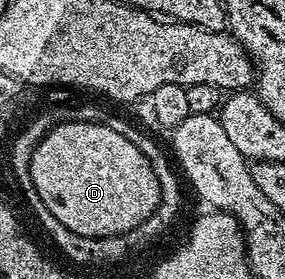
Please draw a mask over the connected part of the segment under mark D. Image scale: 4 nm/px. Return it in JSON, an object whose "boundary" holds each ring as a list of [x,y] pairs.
{"boundary":[[[71,120],[66,124],[58,124],[47,131],[44,139],[38,143],[34,153],[30,155],[30,177],[36,186],[36,194],[44,206],[68,230],[85,236],[125,236],[133,233],[146,218],[157,210],[161,200],[161,188],[156,174],[144,153],[124,134],[108,127],[105,122],[93,120]]]}

